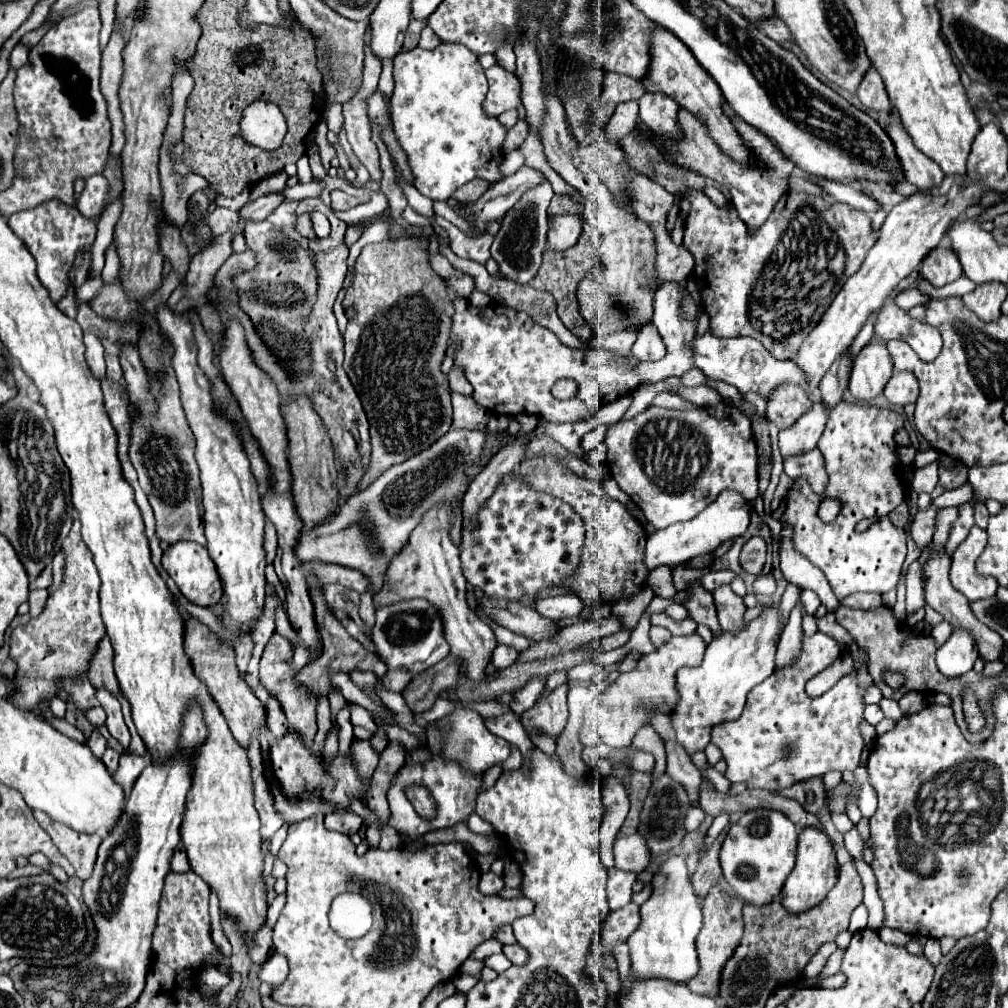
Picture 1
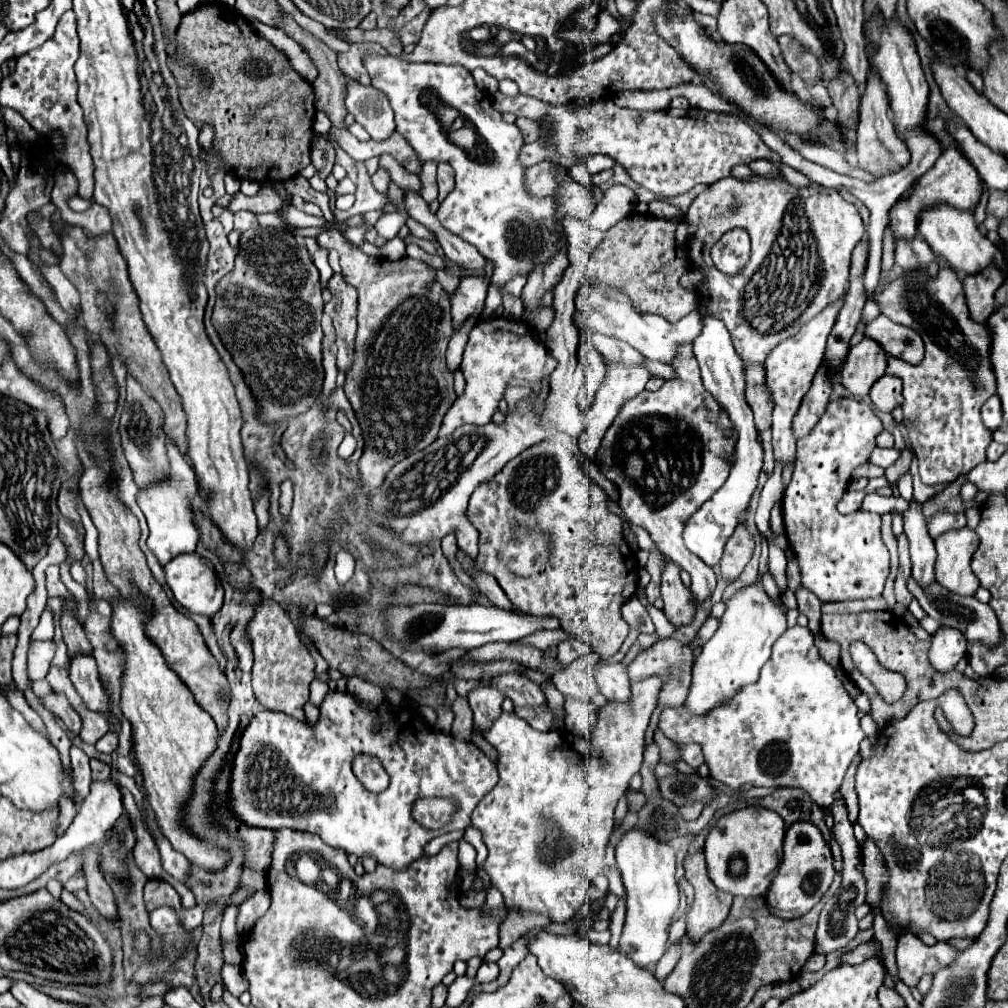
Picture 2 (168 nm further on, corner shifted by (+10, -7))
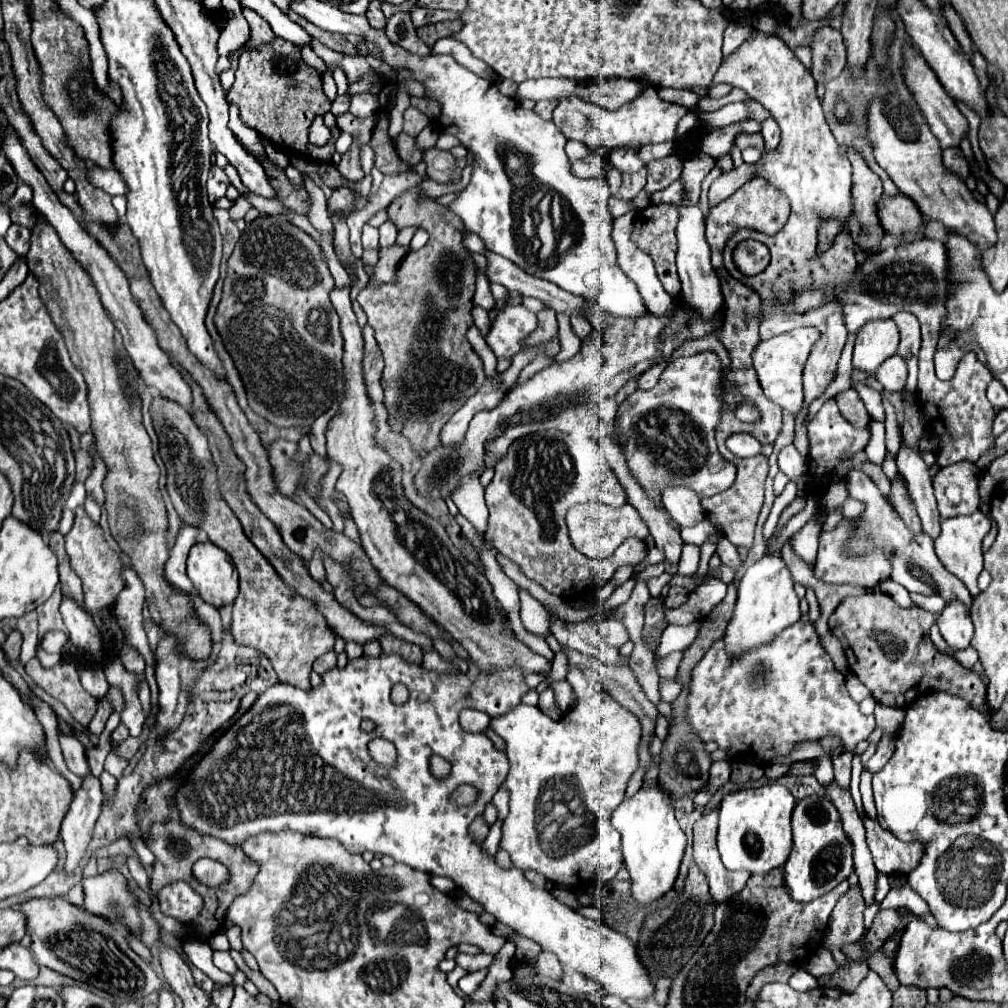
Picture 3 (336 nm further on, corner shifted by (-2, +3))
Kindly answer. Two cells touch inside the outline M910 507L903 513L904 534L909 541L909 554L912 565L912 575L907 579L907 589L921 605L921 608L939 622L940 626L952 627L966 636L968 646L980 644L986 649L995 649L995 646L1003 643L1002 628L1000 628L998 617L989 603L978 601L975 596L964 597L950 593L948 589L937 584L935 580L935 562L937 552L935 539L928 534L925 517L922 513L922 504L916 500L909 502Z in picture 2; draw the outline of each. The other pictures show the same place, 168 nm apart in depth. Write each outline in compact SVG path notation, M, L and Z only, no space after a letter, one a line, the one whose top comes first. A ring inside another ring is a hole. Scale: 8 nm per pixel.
M916 500L909 502L910 507L903 513L904 534L909 541L909 554L912 565L911 577L921 589L937 584L935 580L935 562L937 552L935 539L928 534L922 504Z
M912 577L907 579L907 589L911 591L927 615L938 621L940 626L952 627L962 632L963 636L966 636L969 647L980 644L991 650L1003 643L1002 628L1000 628L996 612L990 608L989 603L982 603L975 596L964 597L950 593L948 589L939 584L933 584L921 589L917 585L917 581Z

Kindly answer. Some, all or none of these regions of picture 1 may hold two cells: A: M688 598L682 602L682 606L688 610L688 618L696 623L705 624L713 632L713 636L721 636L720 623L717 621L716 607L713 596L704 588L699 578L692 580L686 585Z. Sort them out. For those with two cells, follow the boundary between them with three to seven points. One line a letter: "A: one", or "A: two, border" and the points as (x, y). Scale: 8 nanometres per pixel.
A: one

